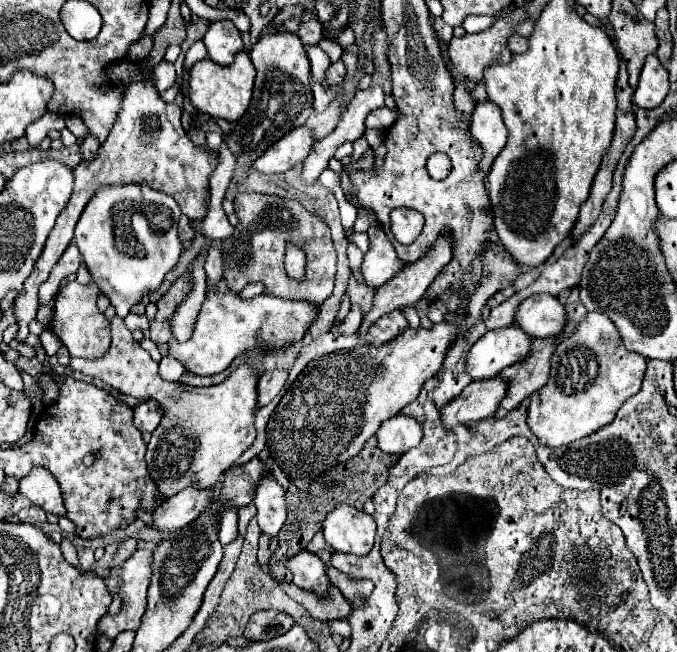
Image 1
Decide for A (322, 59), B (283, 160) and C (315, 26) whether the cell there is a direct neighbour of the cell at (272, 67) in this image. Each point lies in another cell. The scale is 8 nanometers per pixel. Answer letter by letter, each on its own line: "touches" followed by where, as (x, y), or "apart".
A: touches (309, 61)
B: touches (276, 141)
C: touches (301, 40)

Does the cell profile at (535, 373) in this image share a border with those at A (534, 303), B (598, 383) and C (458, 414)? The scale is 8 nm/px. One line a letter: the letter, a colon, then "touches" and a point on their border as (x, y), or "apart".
A: touches (545, 337)
B: touches (549, 371)
C: touches (504, 394)

